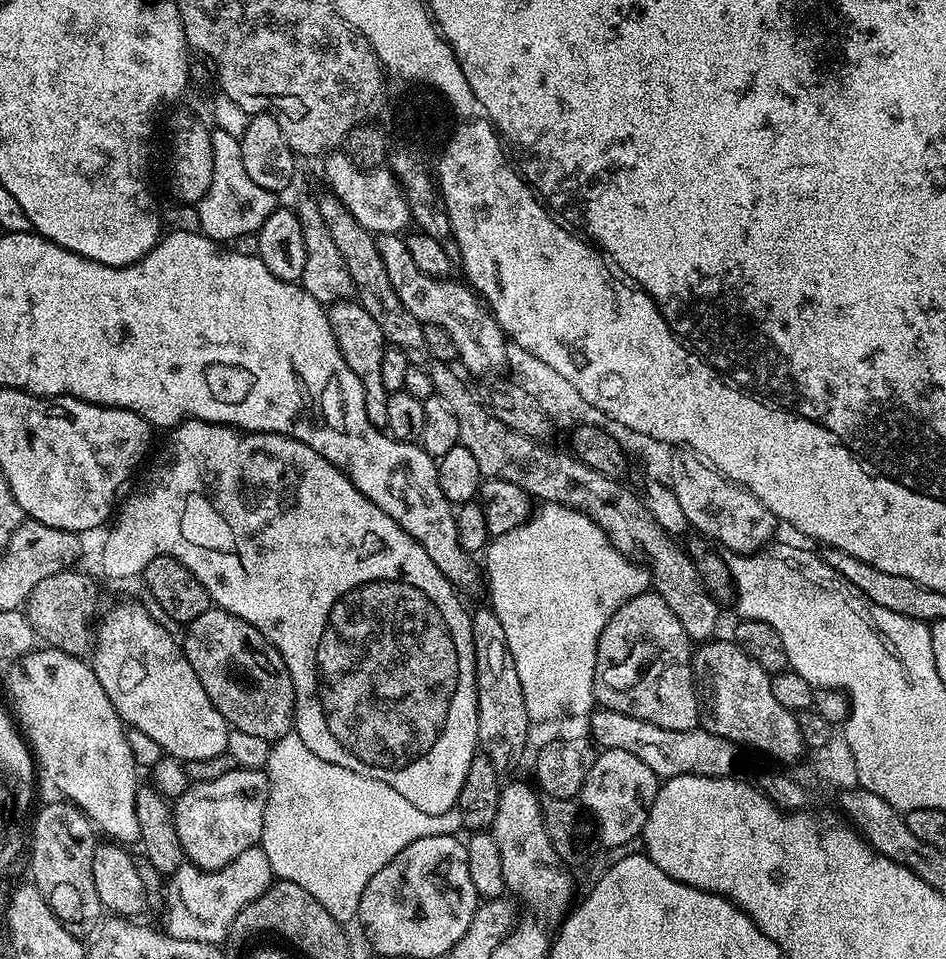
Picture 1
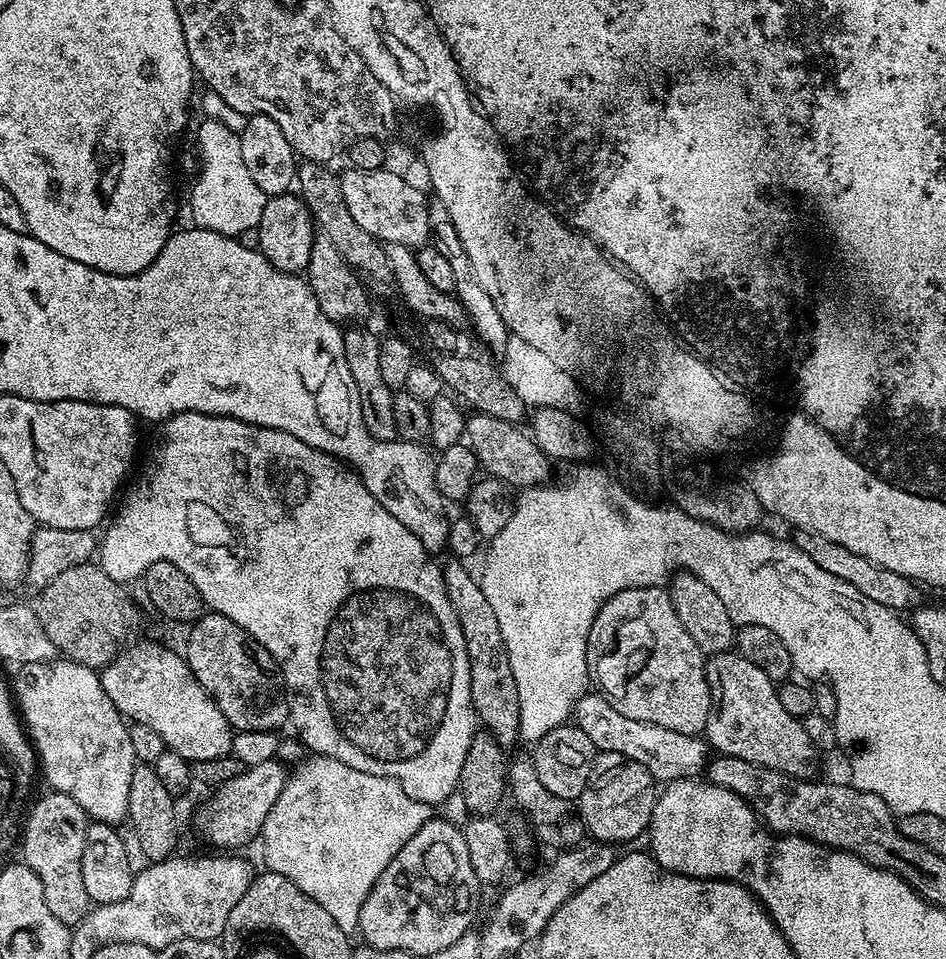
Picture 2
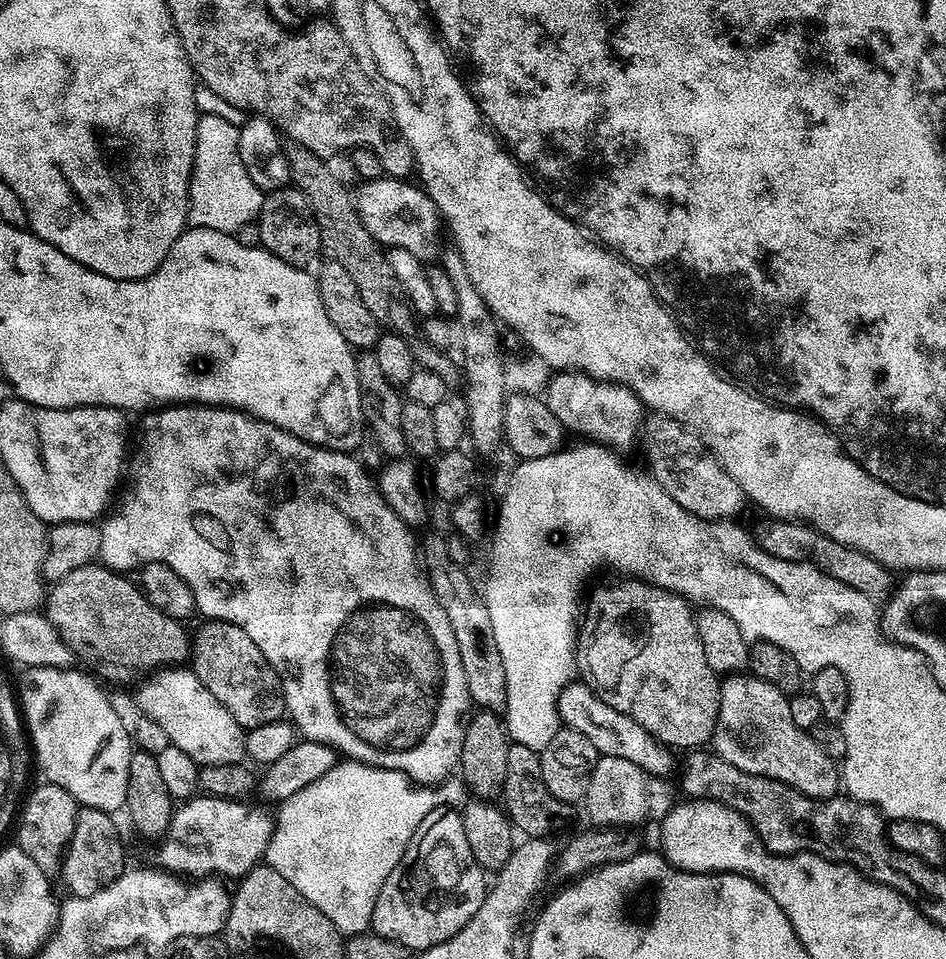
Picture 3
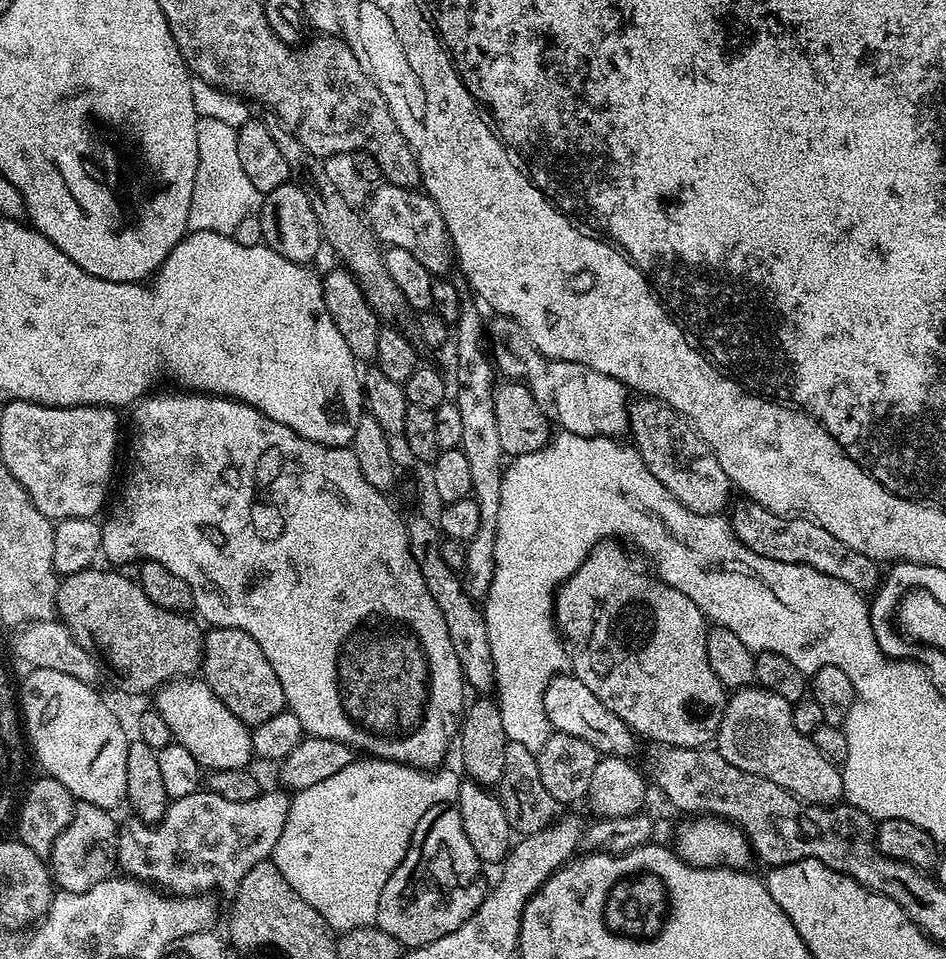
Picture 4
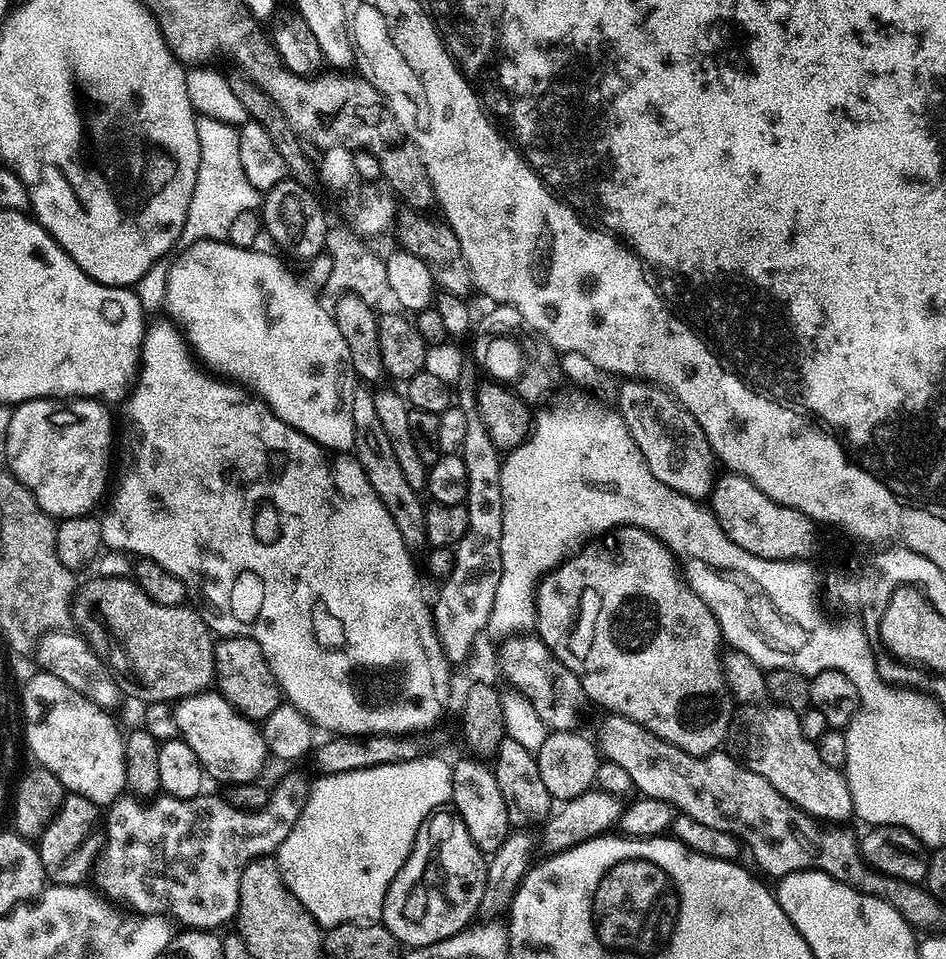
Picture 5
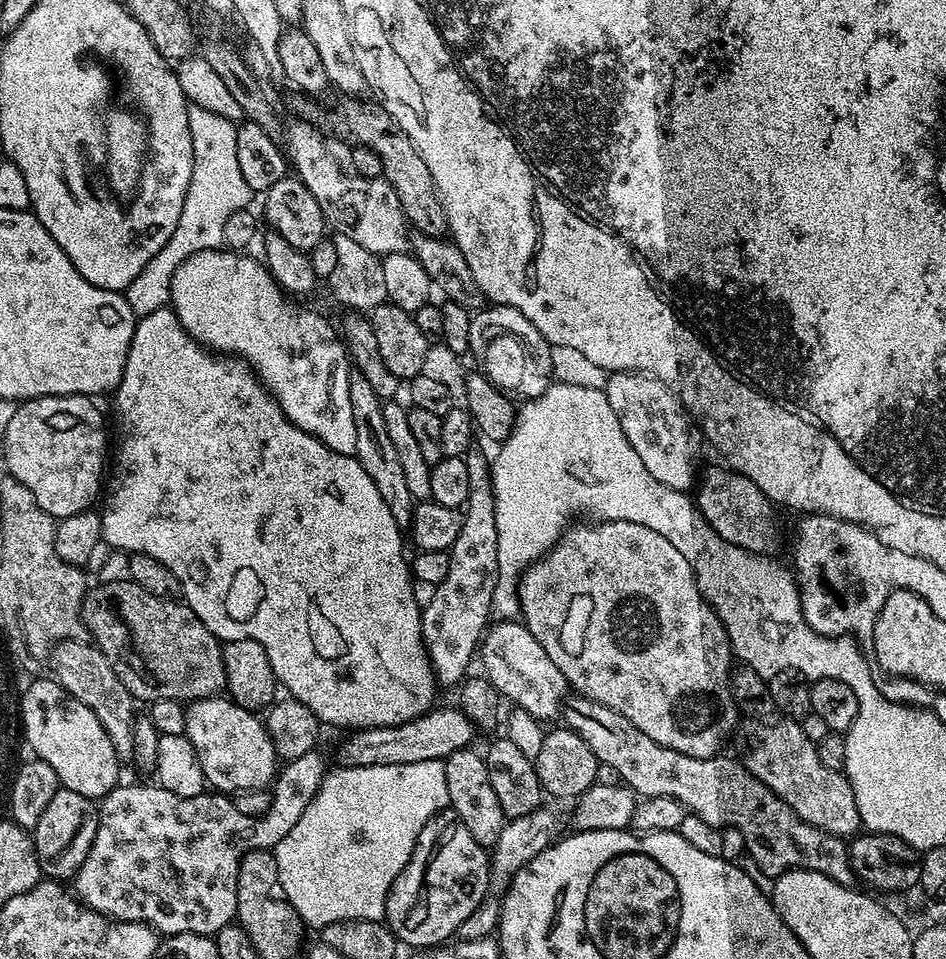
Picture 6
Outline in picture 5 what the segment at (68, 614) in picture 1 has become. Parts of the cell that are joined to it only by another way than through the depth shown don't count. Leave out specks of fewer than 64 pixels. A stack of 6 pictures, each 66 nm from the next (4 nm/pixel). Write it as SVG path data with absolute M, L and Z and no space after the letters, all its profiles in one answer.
M104 576L101 580L88 580L85 584L83 581L77 587L72 601L72 619L84 639L118 677L121 693L140 700L141 705L185 700L213 687L216 675L214 633L195 607L158 606L141 590L135 579Z

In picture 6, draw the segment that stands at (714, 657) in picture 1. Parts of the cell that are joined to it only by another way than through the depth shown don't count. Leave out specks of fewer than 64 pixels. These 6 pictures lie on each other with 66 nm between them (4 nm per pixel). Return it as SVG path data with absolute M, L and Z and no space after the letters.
M777 718L778 720L748 720L739 725L734 732L734 744L736 740L736 752L741 764L750 770L750 774L754 774L760 779L770 790L774 790L774 794L778 794L782 798L782 802L786 802L786 806L790 806L790 810L794 810L794 814L798 814L798 818L802 818L806 822L810 822L815 828L820 828L824 832L835 831L836 835L841 838L852 838L861 831L862 825L860 822L860 816L858 814L858 806L854 802L854 790L850 786L848 777L844 775L843 771L836 771L834 769L828 769L820 760L819 747L803 733L801 725L797 723L795 719L789 718Z

